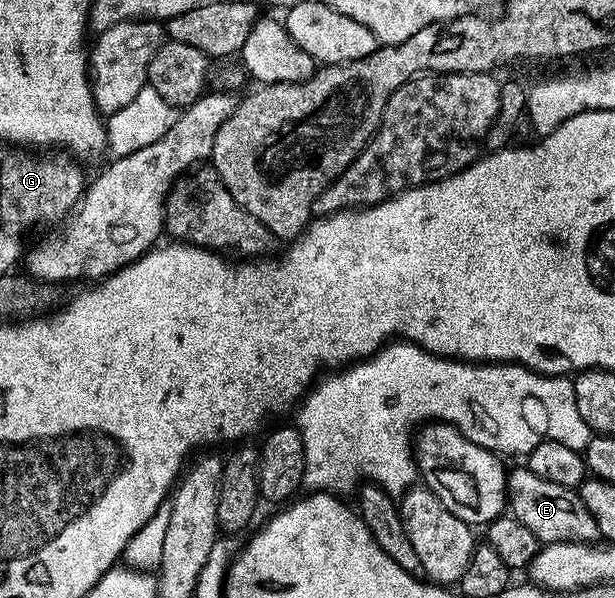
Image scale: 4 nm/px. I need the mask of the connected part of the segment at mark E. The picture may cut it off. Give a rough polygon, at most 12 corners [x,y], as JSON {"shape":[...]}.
{"shape":[[510,468],[508,508],[542,544],[594,542],[573,488]]}

